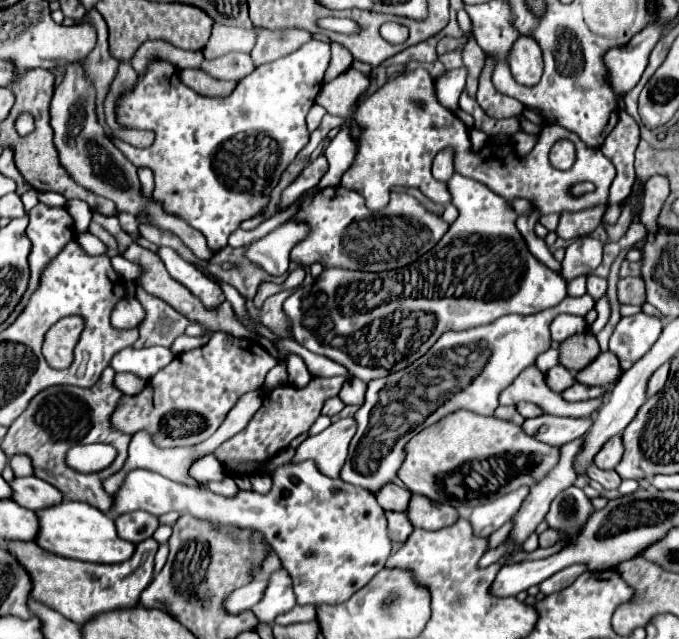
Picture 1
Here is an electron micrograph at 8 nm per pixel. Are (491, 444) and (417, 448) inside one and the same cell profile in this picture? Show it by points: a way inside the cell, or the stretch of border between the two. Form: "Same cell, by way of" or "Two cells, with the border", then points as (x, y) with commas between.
Same cell, by way of (454, 447)

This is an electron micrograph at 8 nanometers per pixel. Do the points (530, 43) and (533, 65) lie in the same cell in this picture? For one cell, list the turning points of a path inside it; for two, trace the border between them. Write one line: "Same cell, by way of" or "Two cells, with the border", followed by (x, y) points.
Same cell, by way of (532, 54)

